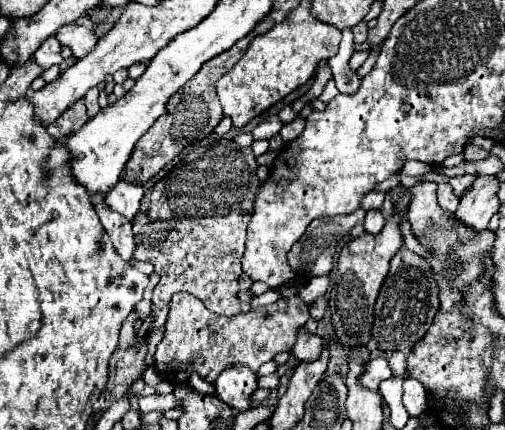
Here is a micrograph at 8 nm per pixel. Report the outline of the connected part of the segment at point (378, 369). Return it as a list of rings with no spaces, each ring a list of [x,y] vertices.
[[[376,357],[376,359],[372,359],[372,361],[368,363],[368,367],[366,367],[366,371],[362,373],[360,381],[362,381],[362,385],[366,385],[368,389],[378,389],[380,381],[388,379],[390,375],[392,375],[392,369],[390,369],[390,365],[388,365],[388,359],[386,359],[386,357]]]

